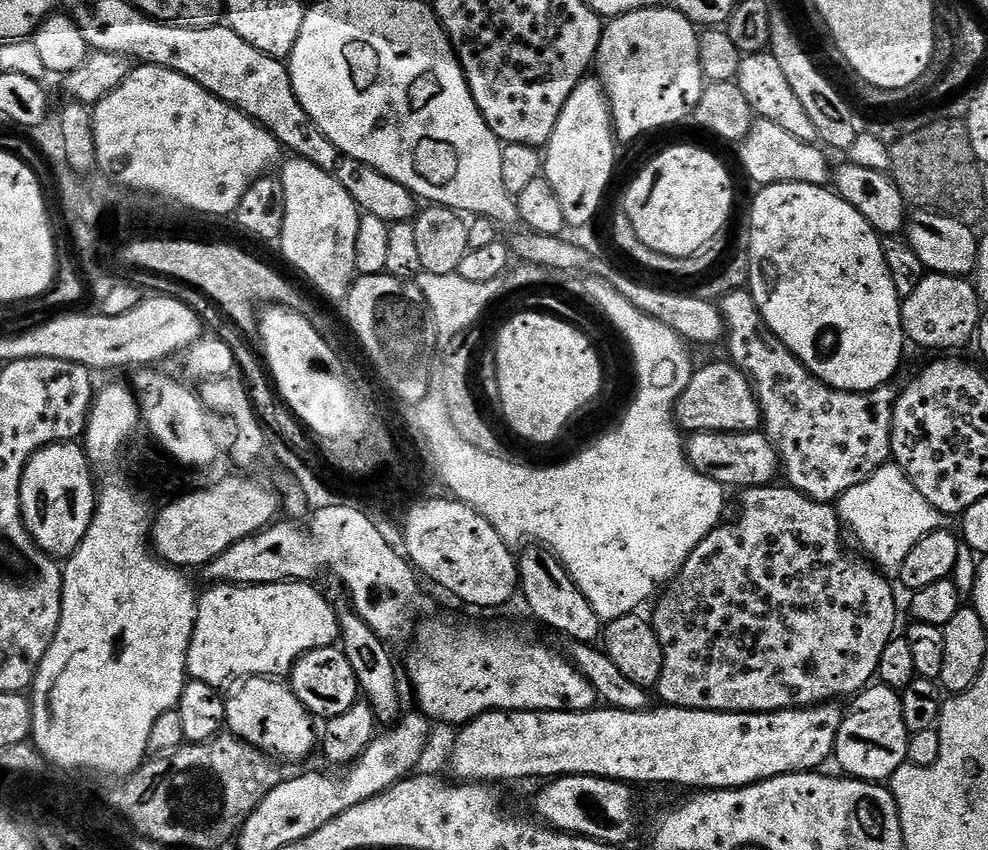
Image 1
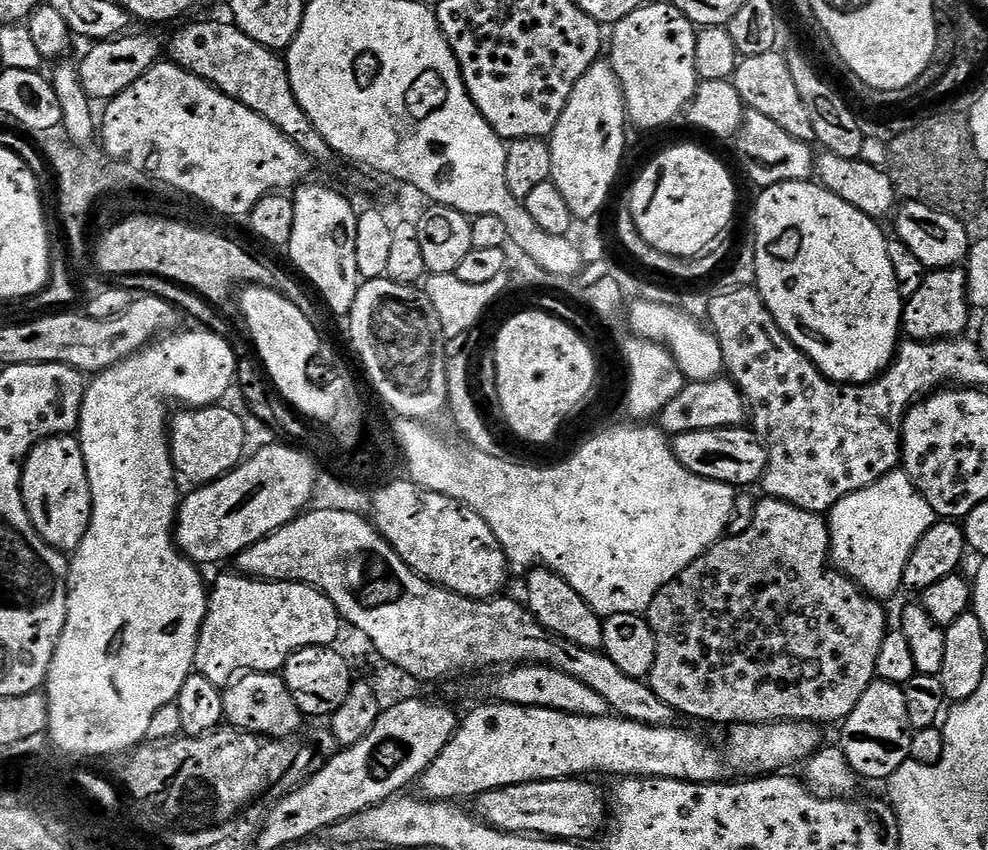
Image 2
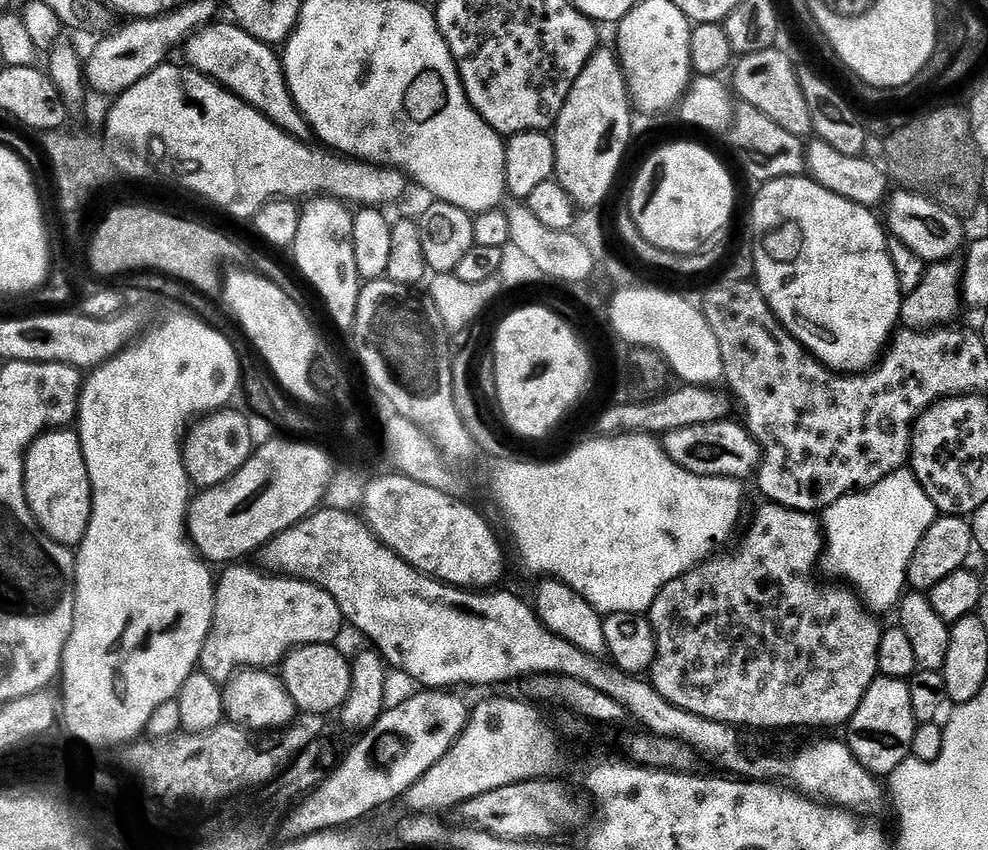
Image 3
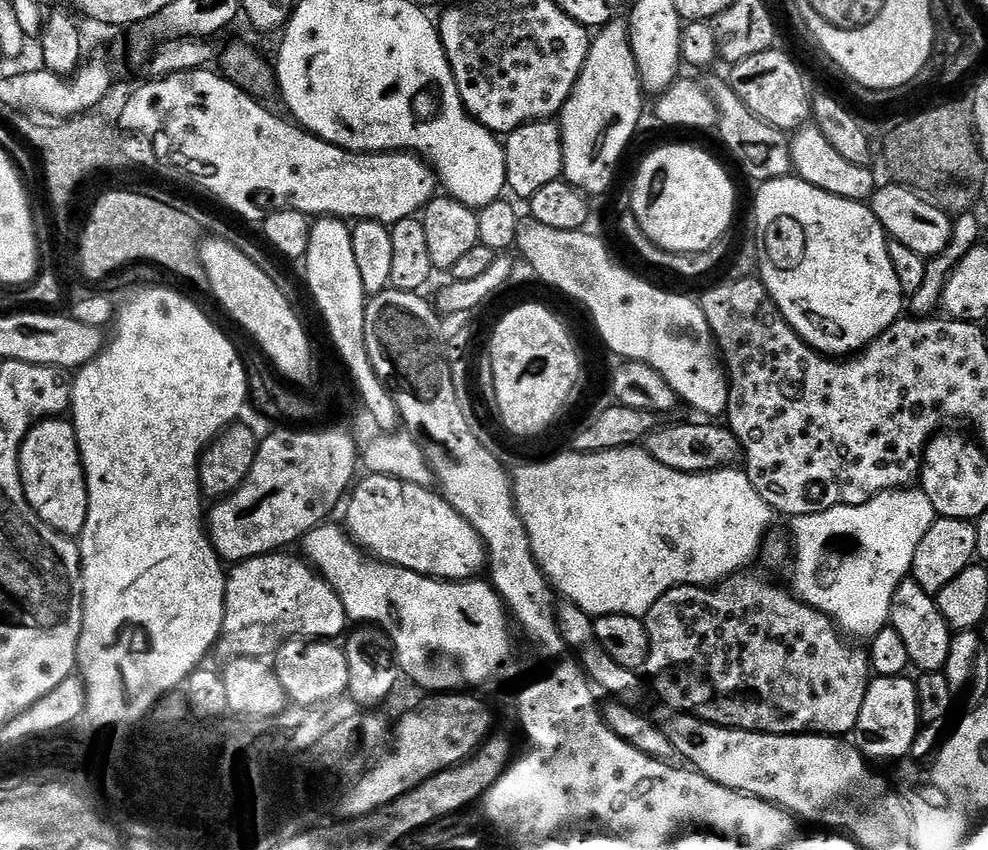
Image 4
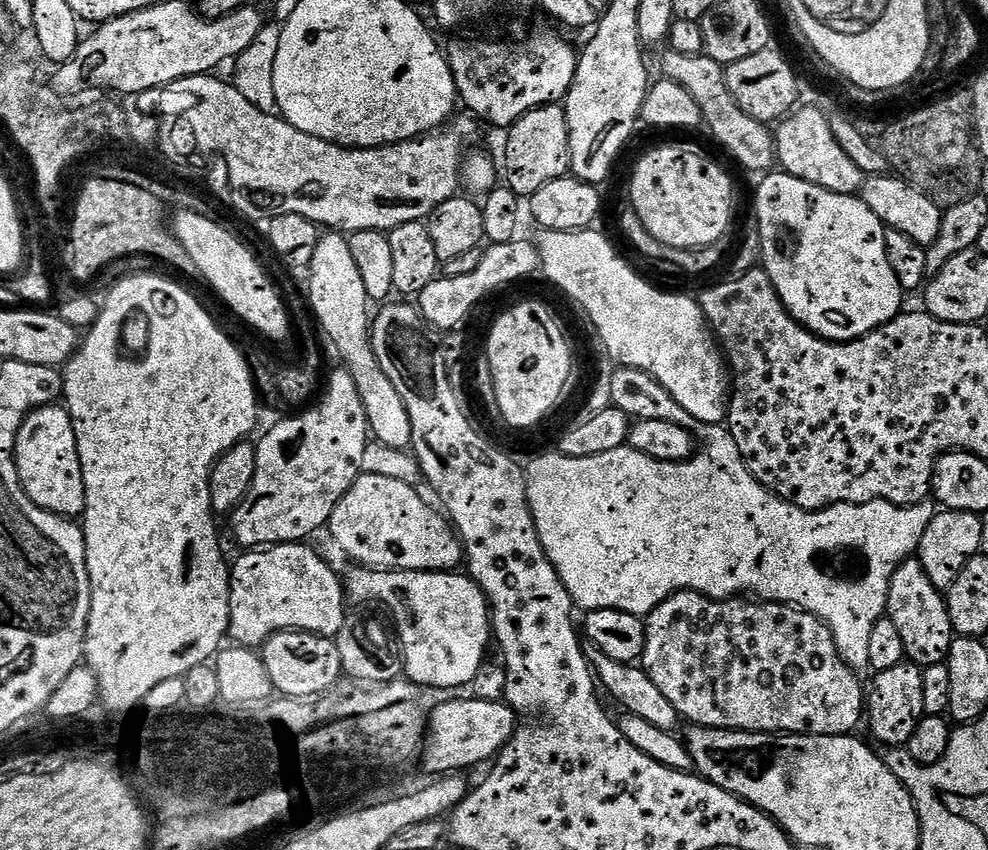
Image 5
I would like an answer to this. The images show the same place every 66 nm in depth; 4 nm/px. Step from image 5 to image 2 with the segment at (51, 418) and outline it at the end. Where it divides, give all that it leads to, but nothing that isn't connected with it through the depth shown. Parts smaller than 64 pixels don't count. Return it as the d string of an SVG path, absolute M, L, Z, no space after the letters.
M69 434L52 436L35 444L22 465L20 489L30 522L34 522L34 530L38 530L41 541L65 554L75 552L92 517L90 482L79 439Z

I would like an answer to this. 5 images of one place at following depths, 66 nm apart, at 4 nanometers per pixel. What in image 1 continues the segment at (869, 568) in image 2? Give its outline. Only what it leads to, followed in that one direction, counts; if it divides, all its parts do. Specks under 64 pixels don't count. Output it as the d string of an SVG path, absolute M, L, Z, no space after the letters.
M895 462L883 464L875 474L866 478L866 482L846 490L846 494L841 496L838 501L838 511L843 527L847 529L850 536L850 531L852 531L853 538L860 543L861 550L865 552L861 553L877 569L883 570L885 573L895 573L902 566L902 562L906 562L906 554L910 554L910 550L914 550L914 546L918 546L918 542L922 542L922 538L926 538L926 534L941 531L946 523L944 513L934 506L930 506L930 502L926 502L926 498L922 498L922 494L918 494L918 490L914 490L910 478L906 478L904 471Z

